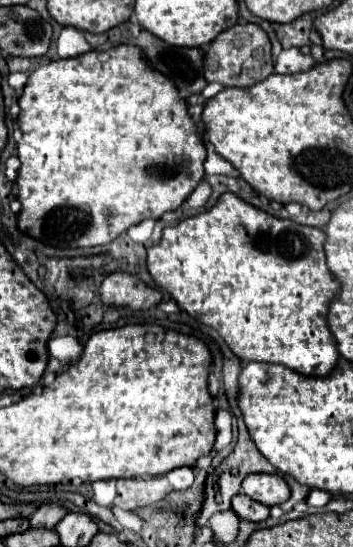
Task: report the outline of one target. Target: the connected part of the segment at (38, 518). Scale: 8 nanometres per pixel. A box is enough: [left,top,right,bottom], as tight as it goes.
[29,503,67,529]

